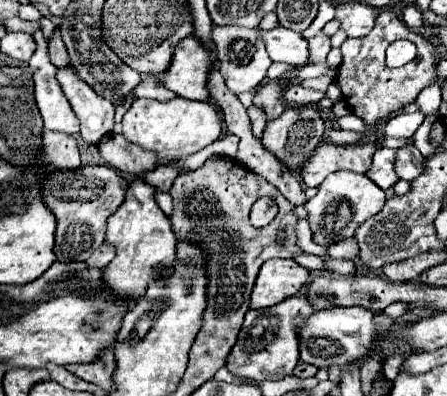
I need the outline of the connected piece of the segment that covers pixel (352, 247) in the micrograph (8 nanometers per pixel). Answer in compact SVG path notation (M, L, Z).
M354 237L336 241L328 247L328 255L332 259L356 259L358 257L358 243Z

